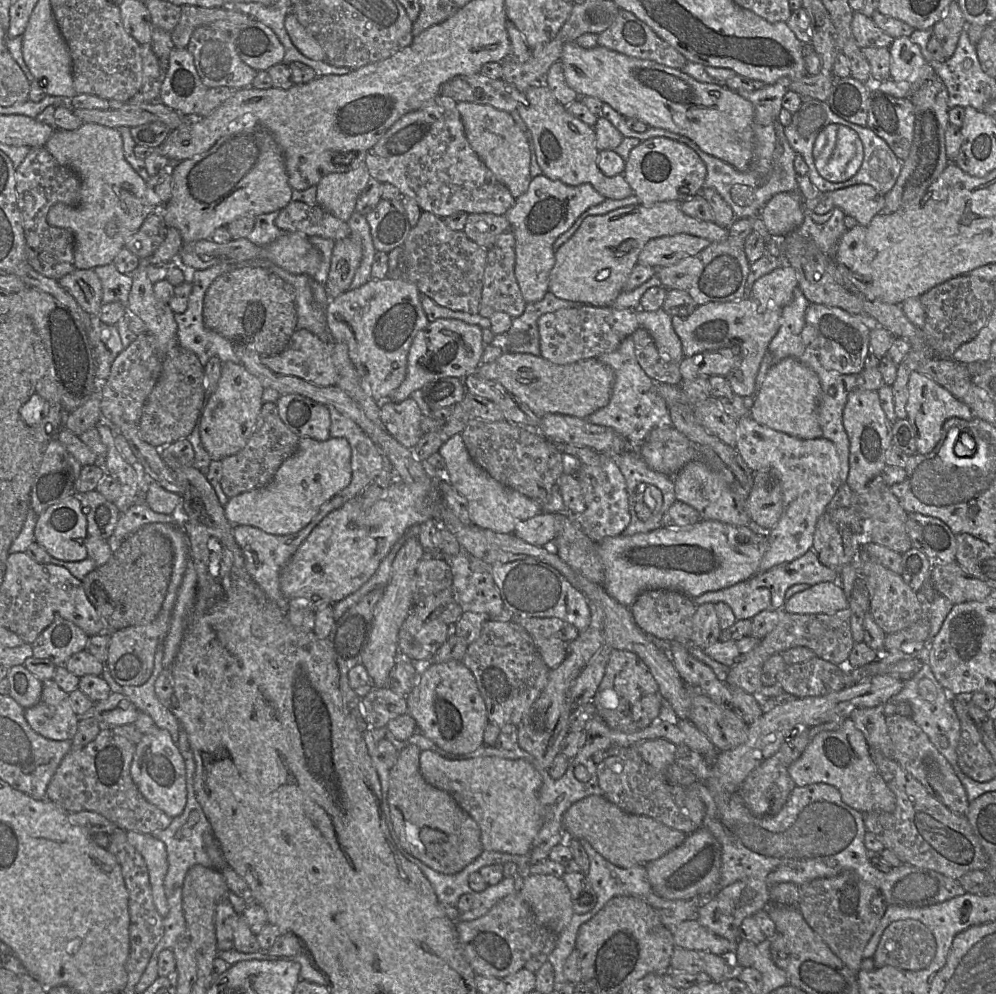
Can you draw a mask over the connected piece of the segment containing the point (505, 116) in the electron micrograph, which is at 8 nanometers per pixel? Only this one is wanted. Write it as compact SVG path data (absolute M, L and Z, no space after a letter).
M460 101L456 106L461 115L466 138L478 157L495 178L509 189L515 199L526 193L533 179L530 173L530 148L524 133L511 114L486 104Z

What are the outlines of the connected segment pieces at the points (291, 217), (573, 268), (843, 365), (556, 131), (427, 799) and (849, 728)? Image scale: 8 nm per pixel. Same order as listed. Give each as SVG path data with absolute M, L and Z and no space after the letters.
M292 200L281 209L275 223L284 232L320 236L335 241L350 235L347 222L335 217L318 204L312 206L301 201Z
M678 201L636 204L604 215L584 219L578 230L555 252L555 265L549 277L549 292L554 296L594 307L611 305L623 291L645 244L657 237L686 233L712 242L725 241L728 229L715 222L684 214Z
M810 303L805 311L805 322L817 331L817 358L825 369L856 375L864 369L869 355L869 319L850 314L839 307Z
M538 84L521 92L517 111L531 131L537 162L544 176L569 186L588 183L606 199L634 195L622 174L609 177L600 170L594 128L571 115L547 85Z
M407 745L399 752L397 762L389 771L387 802L391 834L395 843L433 870L456 874L484 851L481 830L452 795L424 779L419 767L420 753L418 746Z
M850 717L837 730L817 733L789 766L788 773L797 787L816 783L832 785L838 789L845 804L862 813L890 813L896 807L895 795L878 773L864 734L856 728Z

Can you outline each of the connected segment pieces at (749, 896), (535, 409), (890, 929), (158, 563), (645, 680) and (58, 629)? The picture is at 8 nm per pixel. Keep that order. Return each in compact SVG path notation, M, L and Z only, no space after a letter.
M748 878L720 887L711 896L704 899L696 913L697 920L718 936L724 937L736 945L740 938L742 921L753 916L770 903L769 885L757 878Z
M505 352L493 362L480 364L474 373L482 378L501 384L539 418L547 414L562 414L585 419L608 404L614 385L614 373L612 369L597 358L580 360L568 365L557 365L540 355Z
M911 919L892 922L883 932L875 954L874 968L894 966L901 970L927 968L936 954L936 941L921 922Z
M163 523L138 529L113 551L107 563L97 566L82 579L85 594L107 629L144 625L161 612L175 564L173 547L163 536L166 529Z
M612 649L604 677L596 691L593 702L596 714L617 731L632 733L643 729L659 719L663 699L657 682L645 663L633 652Z
M57 618L31 644L33 656L65 667L73 654L86 649L88 638L74 623Z

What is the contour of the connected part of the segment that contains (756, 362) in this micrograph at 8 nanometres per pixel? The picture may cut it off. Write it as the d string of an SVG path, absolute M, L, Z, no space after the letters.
M746 297L731 302L711 302L698 307L687 317L672 316L672 326L680 338L684 357L725 347L739 347L741 362L725 377L733 394L754 397L758 385L757 375L772 339L780 328L782 308L760 312L757 300Z

